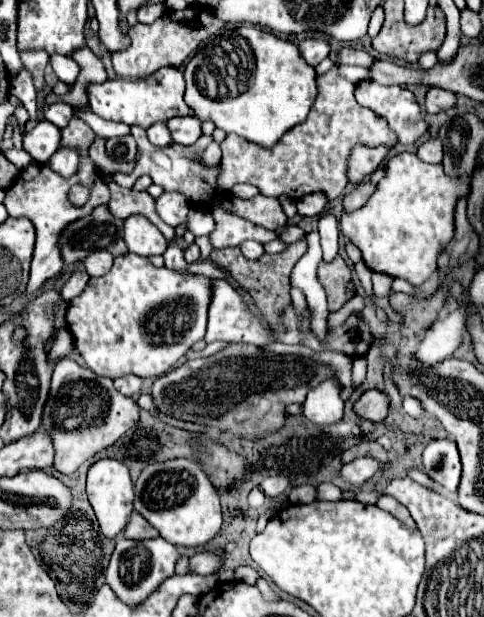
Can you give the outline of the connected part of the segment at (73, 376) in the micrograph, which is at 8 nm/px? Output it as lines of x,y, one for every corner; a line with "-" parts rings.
58,359
52,373
50,397
44,407
42,425
52,435
56,447
54,467
72,475
86,459
94,457
98,451
114,445
130,427
136,427
140,419
140,407
134,399
120,395
112,379
96,377
88,367
80,367
70,359

